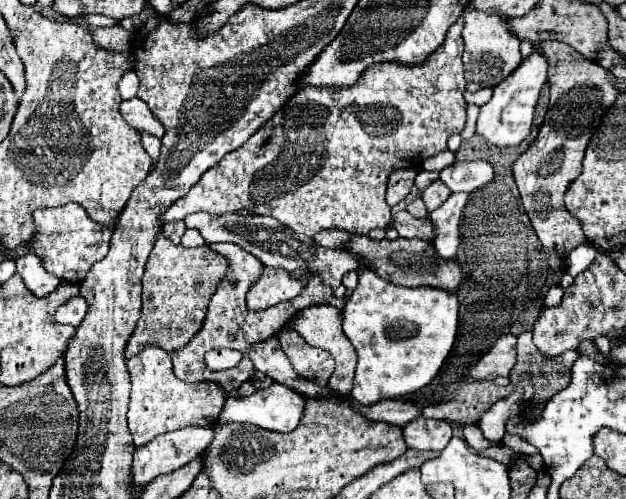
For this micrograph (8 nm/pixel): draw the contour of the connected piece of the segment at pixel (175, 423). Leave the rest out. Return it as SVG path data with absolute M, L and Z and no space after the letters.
M146 347L140 355L128 361L132 393L130 393L130 407L128 407L128 429L134 437L134 445L140 447L152 441L156 435L200 425L200 427L214 427L218 421L218 413L224 407L226 395L220 385L204 383L184 383L176 379L172 371L172 355L160 347Z

